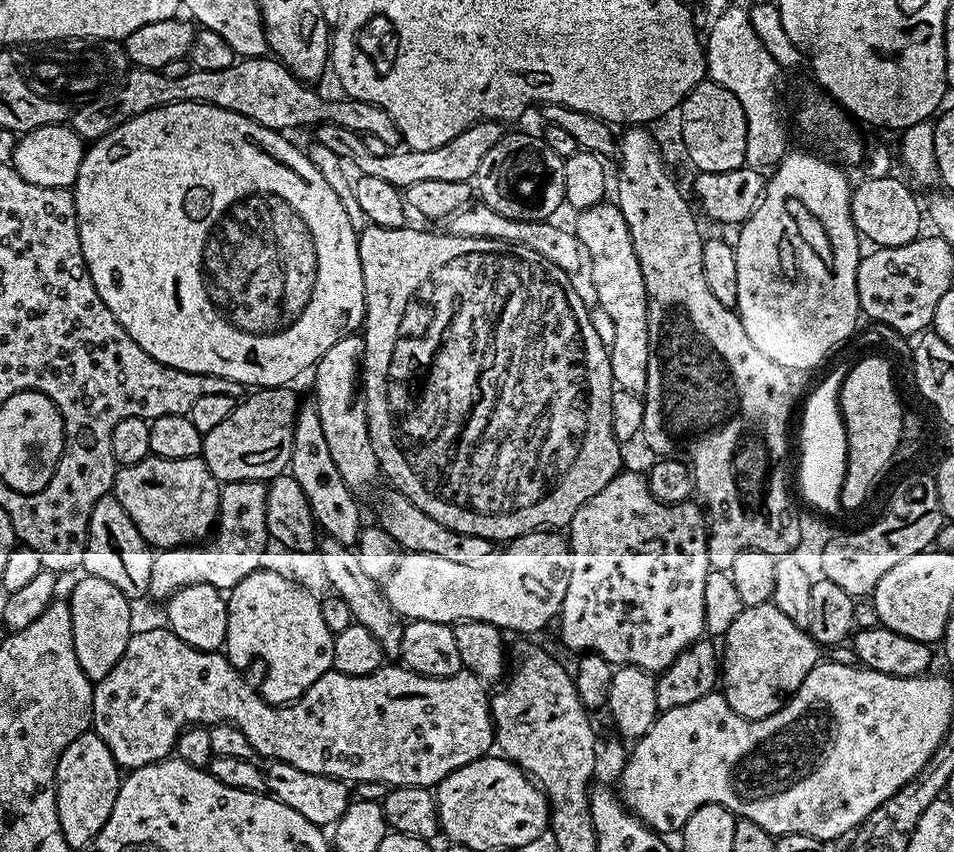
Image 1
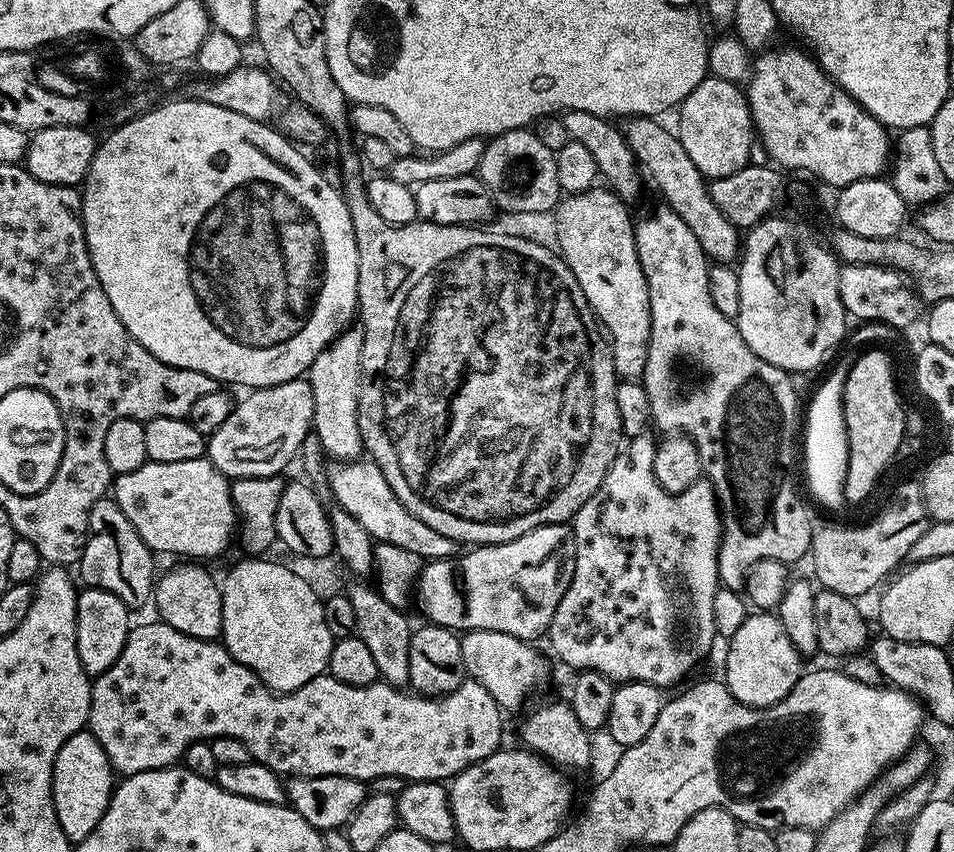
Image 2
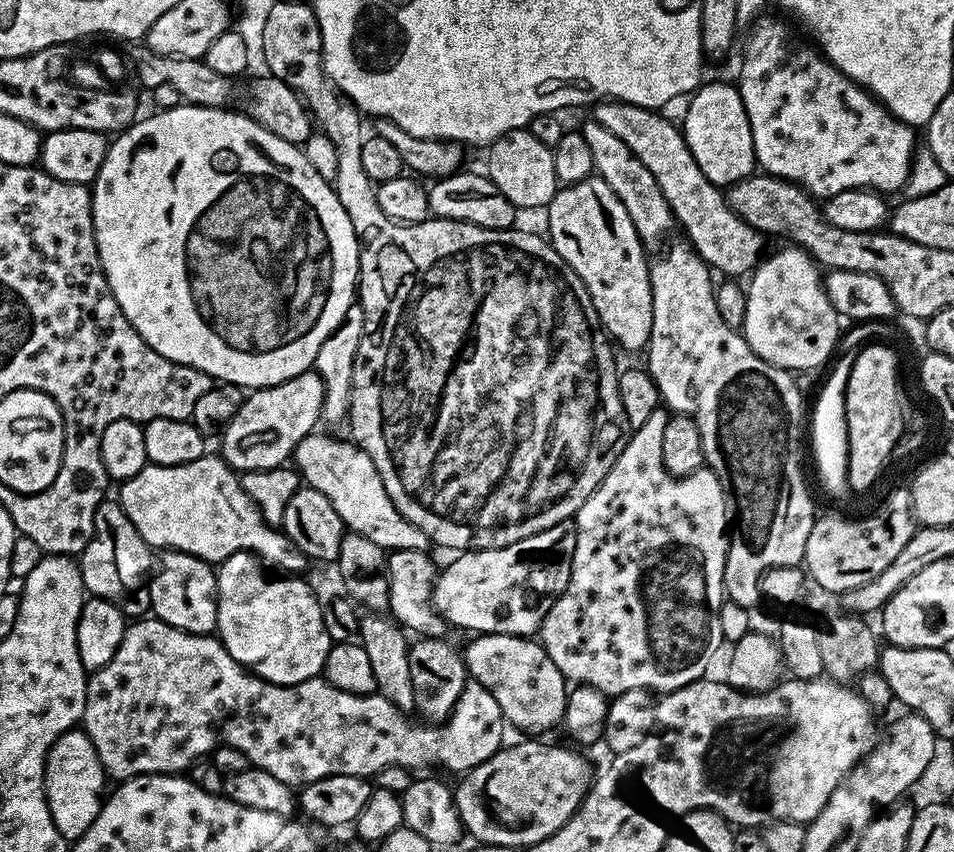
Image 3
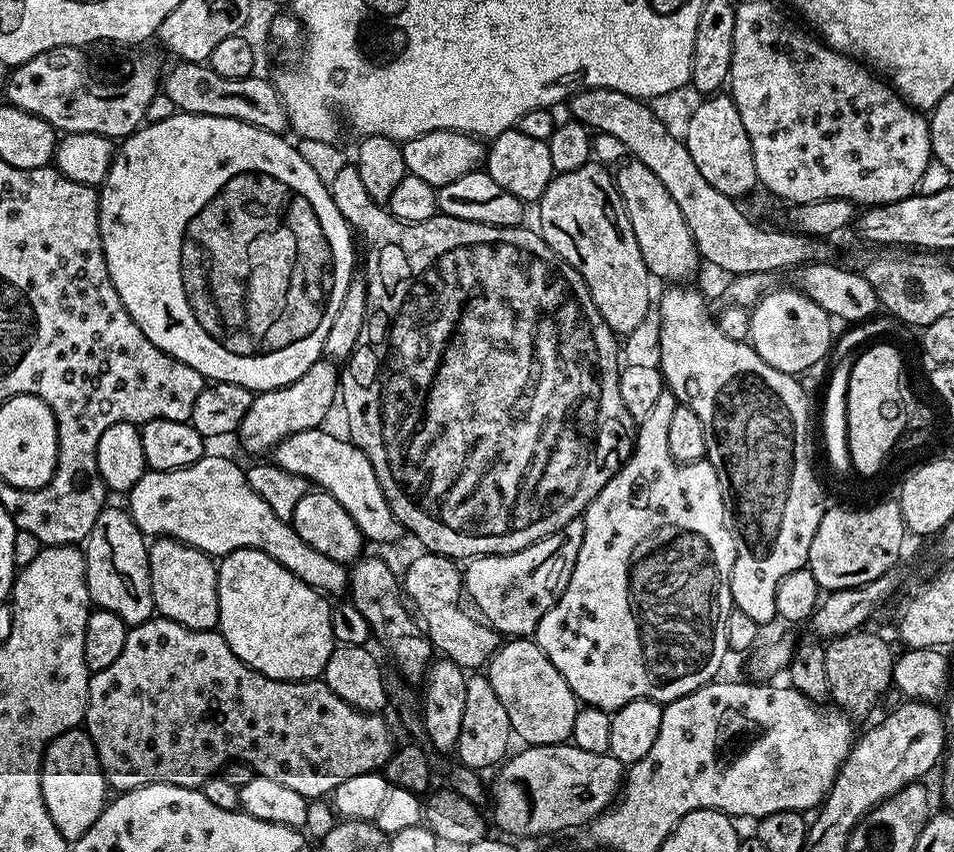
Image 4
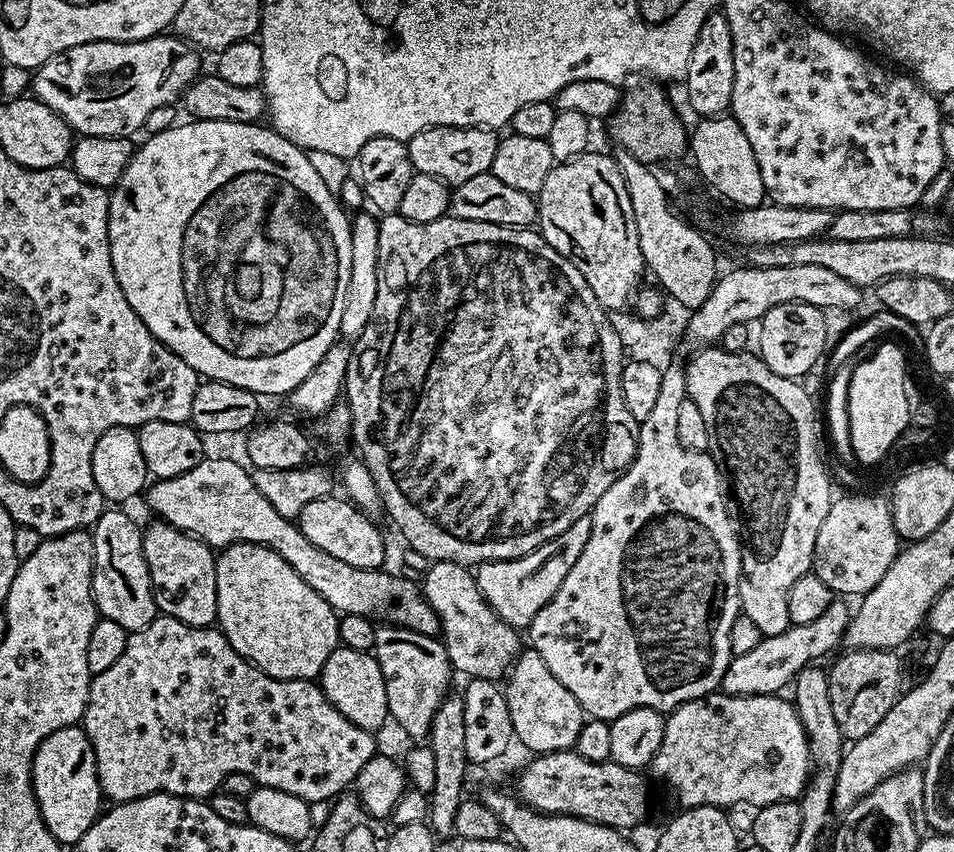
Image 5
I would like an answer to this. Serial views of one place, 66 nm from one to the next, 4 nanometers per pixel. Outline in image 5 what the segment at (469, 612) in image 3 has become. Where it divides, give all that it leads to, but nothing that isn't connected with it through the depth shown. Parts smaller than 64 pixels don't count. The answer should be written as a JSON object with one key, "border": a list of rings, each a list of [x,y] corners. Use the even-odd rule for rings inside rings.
{"border":[[[591,515],[578,518],[574,526],[566,526],[562,534],[539,544],[530,554],[519,556],[513,560],[494,560],[479,565],[475,569],[476,584],[482,590],[489,606],[517,630],[527,629],[534,622],[534,614],[558,594],[558,586],[566,582],[566,574],[570,574],[570,566],[578,562],[582,550],[586,550],[586,542],[590,542]]]}

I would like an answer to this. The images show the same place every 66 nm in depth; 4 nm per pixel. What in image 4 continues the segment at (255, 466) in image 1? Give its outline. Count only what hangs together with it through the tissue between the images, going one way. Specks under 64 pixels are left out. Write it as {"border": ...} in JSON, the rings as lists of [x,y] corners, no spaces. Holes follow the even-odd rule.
{"border":[[[321,358],[312,363],[302,378],[281,388],[271,388],[269,392],[253,395],[250,410],[246,410],[246,418],[242,418],[238,429],[241,446],[248,452],[271,453],[290,434],[321,427],[332,403],[338,400],[340,372],[331,367],[335,368],[327,359]]]}

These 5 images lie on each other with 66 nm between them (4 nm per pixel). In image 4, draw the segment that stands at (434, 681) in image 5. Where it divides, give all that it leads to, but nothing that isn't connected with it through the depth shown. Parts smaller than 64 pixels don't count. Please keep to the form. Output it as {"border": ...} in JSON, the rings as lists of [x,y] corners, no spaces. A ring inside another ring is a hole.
{"border":[[[361,555],[360,559],[351,565],[347,595],[352,595],[349,596],[351,604],[362,610],[366,622],[372,628],[372,636],[380,639],[388,647],[397,670],[402,675],[419,681],[434,659],[432,643],[424,635],[413,613],[406,607],[402,599],[402,584],[397,573],[396,576],[392,573],[391,566],[382,557],[368,555]]]}

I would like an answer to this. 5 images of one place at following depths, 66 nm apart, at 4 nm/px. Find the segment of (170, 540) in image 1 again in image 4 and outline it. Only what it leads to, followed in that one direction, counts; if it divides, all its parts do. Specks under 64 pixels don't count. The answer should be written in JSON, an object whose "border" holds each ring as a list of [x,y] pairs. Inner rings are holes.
{"border":[[[206,454],[190,466],[169,472],[145,471],[144,476],[138,478],[135,486],[127,492],[126,500],[128,500],[128,504],[126,503],[128,515],[140,527],[140,531],[144,533],[145,537],[170,536],[174,540],[181,540],[184,544],[202,550],[213,558],[229,556],[231,552],[239,548],[262,550],[266,554],[270,554],[270,558],[274,558],[274,562],[286,566],[286,570],[290,570],[290,574],[302,578],[302,582],[306,582],[321,594],[343,593],[349,585],[349,569],[343,564],[326,558],[326,554],[318,554],[318,550],[314,550],[314,546],[302,542],[302,538],[298,538],[291,523],[278,518],[278,514],[274,514],[274,510],[270,510],[266,498],[262,498],[252,489],[247,471],[243,467],[240,469],[234,461],[227,460],[224,456]]]}

